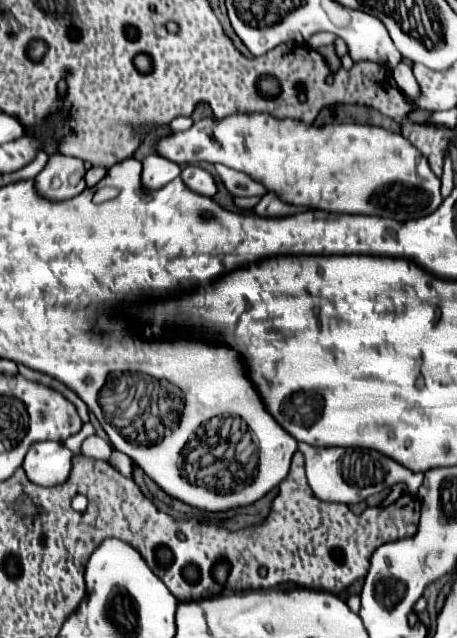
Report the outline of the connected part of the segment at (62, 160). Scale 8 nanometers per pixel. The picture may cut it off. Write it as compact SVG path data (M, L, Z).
M54 154L36 176L36 190L48 200L68 200L86 188L84 162L74 156Z

